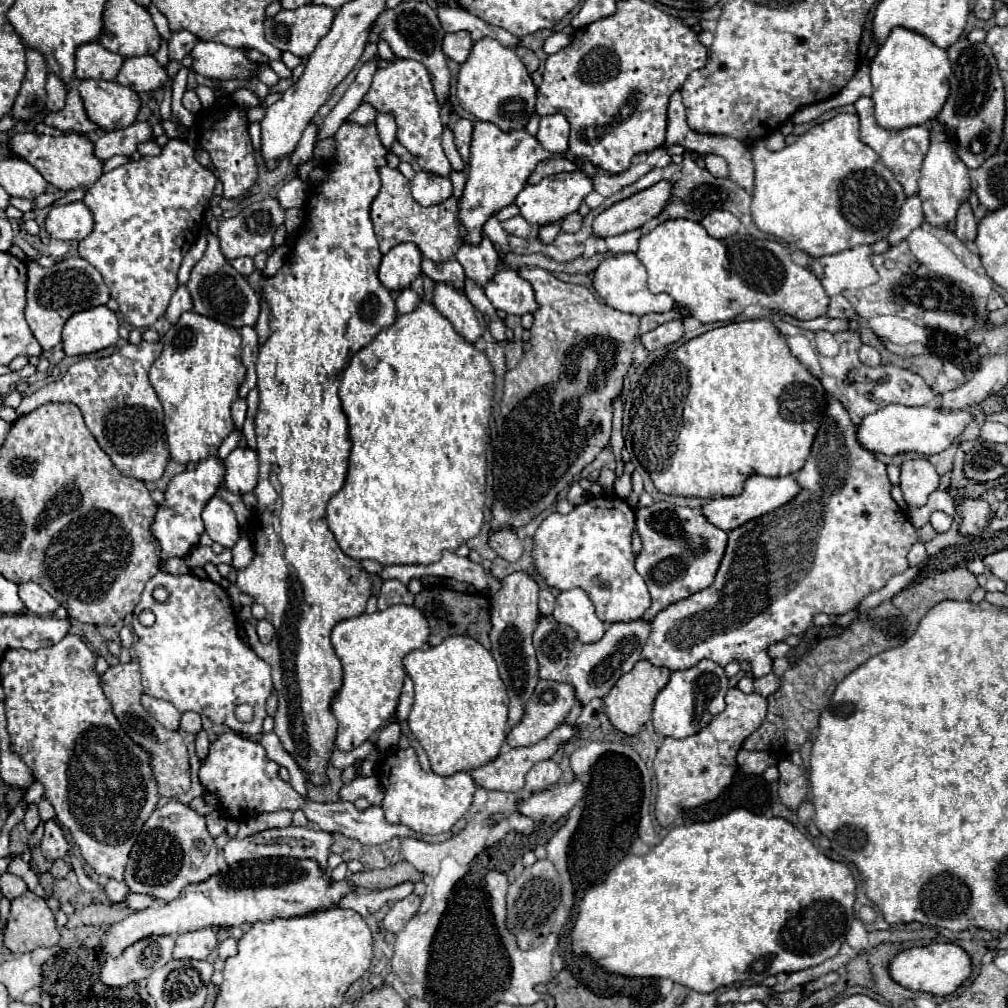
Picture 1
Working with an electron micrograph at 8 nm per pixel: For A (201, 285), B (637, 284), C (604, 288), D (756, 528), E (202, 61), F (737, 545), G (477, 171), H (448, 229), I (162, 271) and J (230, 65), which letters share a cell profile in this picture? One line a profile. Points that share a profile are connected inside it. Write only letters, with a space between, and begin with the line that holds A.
A
B C
D F
E J
G
H
I

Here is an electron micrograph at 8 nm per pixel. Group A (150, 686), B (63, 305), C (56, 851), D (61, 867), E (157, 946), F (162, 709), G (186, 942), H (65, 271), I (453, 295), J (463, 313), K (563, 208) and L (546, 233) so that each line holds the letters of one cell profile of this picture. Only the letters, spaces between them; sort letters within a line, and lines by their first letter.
A
B H
C
D
E
F
G
I J
K
L

